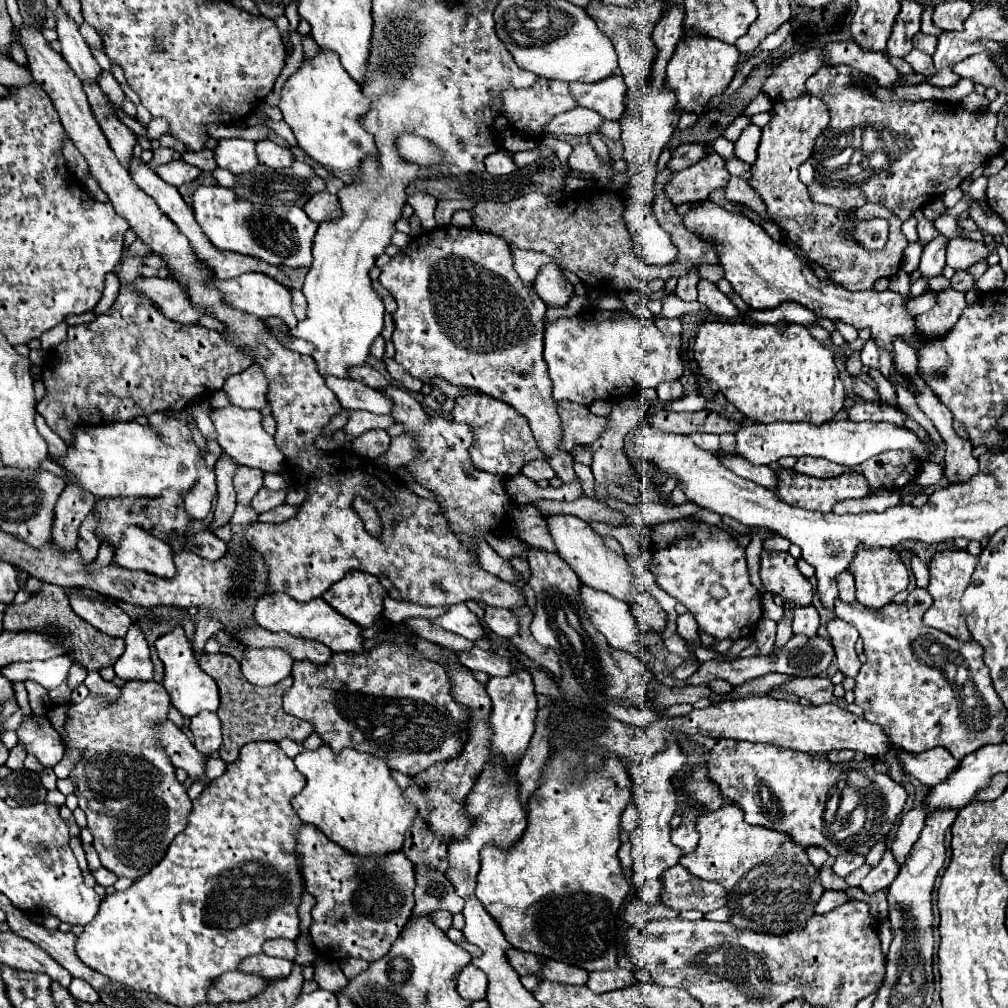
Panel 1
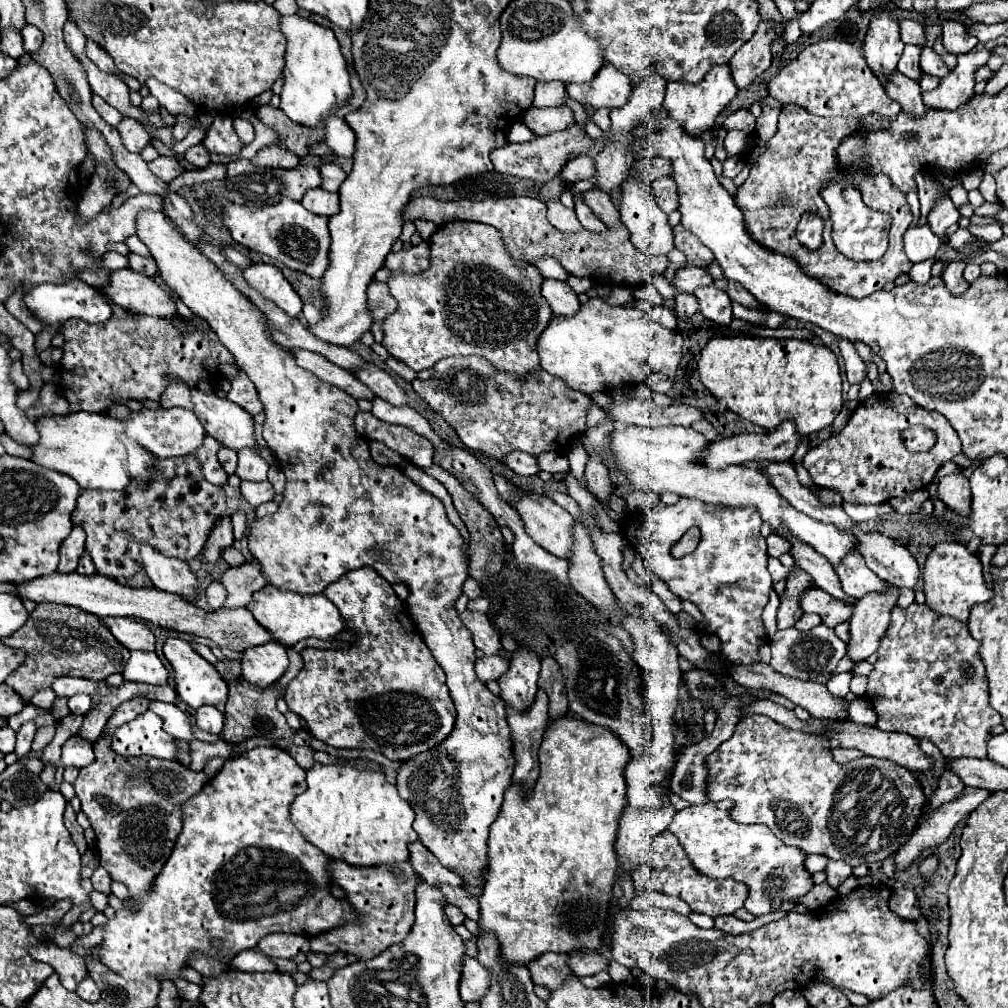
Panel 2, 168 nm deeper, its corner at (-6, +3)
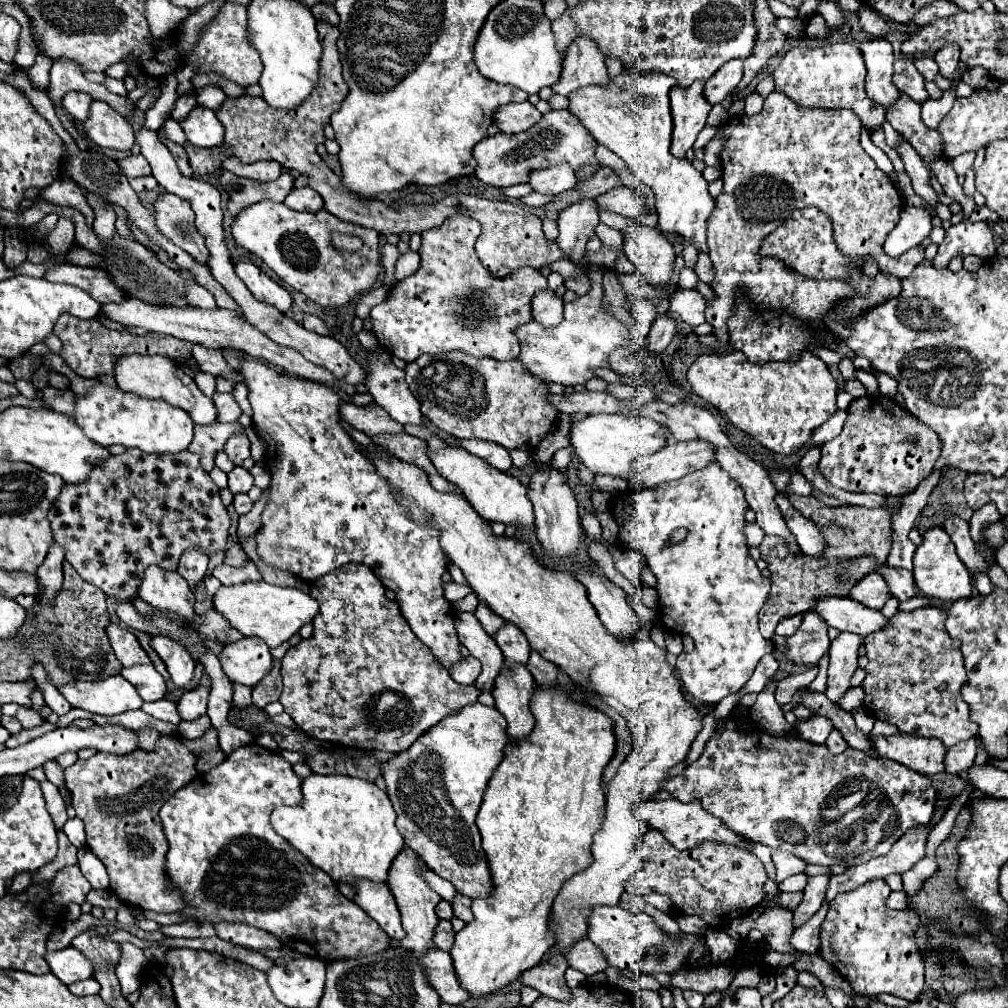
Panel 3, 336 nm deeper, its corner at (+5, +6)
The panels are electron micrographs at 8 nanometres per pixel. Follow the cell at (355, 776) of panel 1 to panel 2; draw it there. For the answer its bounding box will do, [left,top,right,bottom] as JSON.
[290,762,418,866]

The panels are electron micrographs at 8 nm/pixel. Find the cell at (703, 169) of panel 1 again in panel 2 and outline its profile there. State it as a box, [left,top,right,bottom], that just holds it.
[650,176,678,214]

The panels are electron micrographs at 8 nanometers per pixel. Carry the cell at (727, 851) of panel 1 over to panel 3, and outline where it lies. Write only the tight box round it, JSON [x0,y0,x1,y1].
[633,799,751,851]

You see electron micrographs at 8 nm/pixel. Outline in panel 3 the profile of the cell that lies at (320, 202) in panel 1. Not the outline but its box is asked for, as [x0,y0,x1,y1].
[283,187,323,211]

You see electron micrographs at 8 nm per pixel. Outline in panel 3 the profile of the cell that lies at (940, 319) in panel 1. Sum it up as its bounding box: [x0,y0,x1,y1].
[933,221,995,269]

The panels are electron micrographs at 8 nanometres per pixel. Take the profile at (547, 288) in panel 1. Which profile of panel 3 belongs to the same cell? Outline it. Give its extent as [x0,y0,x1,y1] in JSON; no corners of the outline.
[533,289,563,327]

